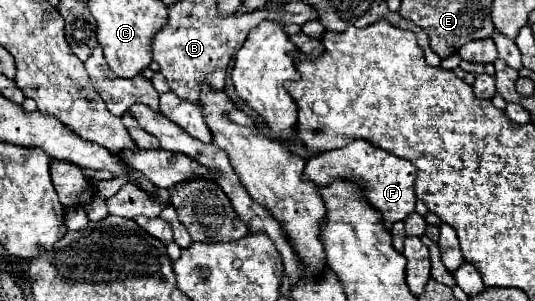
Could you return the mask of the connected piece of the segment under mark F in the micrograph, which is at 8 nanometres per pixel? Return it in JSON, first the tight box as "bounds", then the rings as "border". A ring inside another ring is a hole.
{"bounds":[305,141,417,231],"border":[[[353,141],[341,149],[315,155],[305,165],[305,179],[313,181],[317,187],[327,187],[337,179],[355,181],[363,189],[367,203],[381,213],[383,227],[387,231],[393,227],[393,223],[407,219],[415,211],[415,203],[417,203],[413,189],[415,177],[417,177],[417,167],[413,167],[413,163],[389,155],[383,149],[373,147],[369,141]]]}

